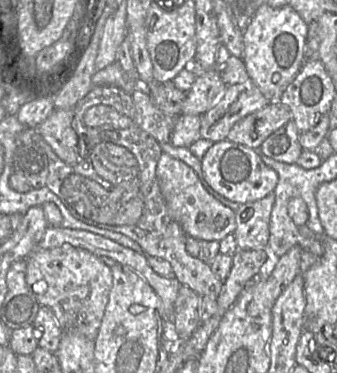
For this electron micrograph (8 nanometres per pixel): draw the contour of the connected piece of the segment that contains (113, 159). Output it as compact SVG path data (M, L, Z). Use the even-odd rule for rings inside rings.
M92 86L89 93L79 100L73 108L72 127L80 137L84 137L87 144L87 154L84 159L75 165L66 164L38 133L37 128L25 128L19 134L19 145L36 145L44 149L48 157L49 170L46 186L62 201L74 218L85 224L128 236L139 244L145 255L168 261L172 266L174 277L181 285L191 288L200 297L215 296L217 298L221 292L223 281L214 275L210 265L187 252L187 235L180 224L170 216L156 177L157 164L163 153L162 146L134 122L135 115L136 109L132 94L128 94L116 86ZM96 105L113 107L116 111L132 120L131 126L126 129L114 129L108 125L103 125L99 128L86 127L83 123L83 116L89 108Z

